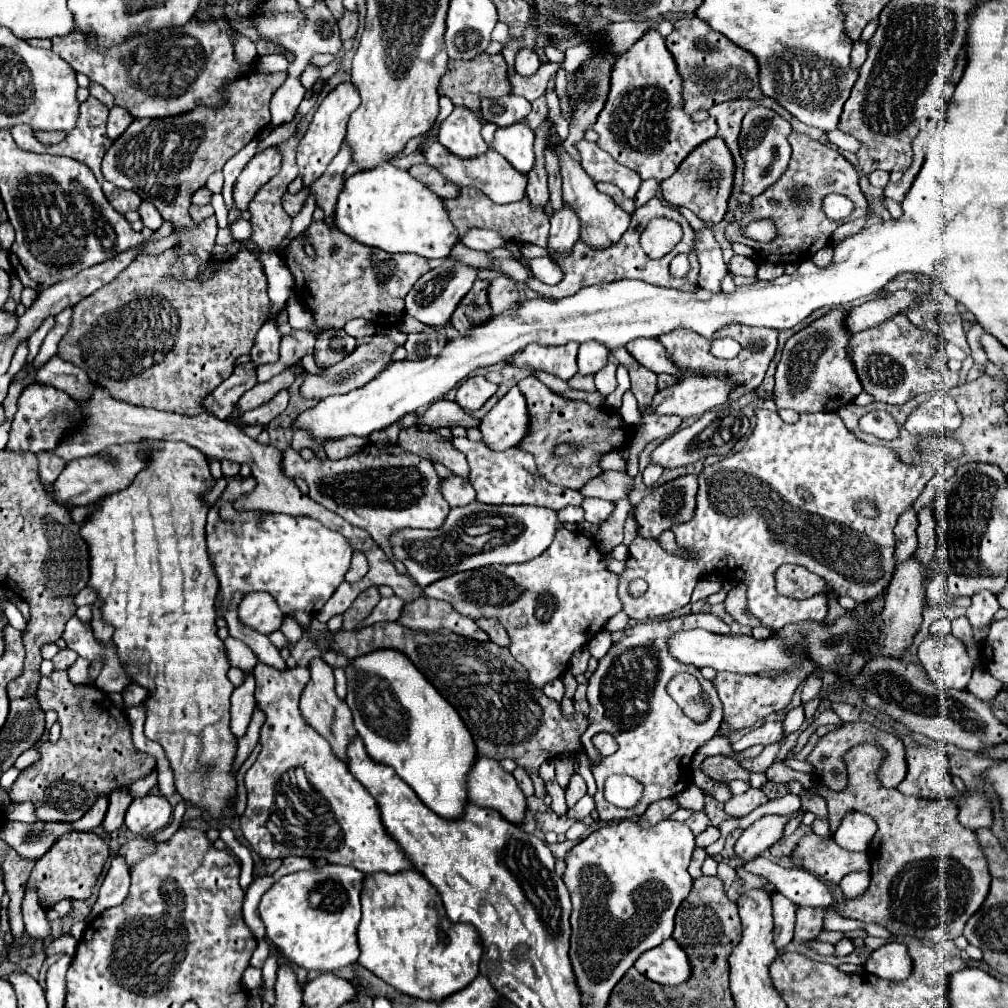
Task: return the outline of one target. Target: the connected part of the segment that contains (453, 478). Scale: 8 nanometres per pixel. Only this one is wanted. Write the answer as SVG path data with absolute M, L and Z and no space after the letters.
M449 475L441 479L441 495L451 507L463 507L465 503L475 501L475 491L471 483L457 475Z

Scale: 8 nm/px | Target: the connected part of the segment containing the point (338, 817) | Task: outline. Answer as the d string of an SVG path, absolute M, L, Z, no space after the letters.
M257 663L255 667L255 699L257 705L265 711L267 719L261 727L261 753L257 761L245 775L245 785L249 791L247 811L241 817L241 831L249 845L259 853L261 859L283 859L287 855L299 855L309 859L327 859L337 865L351 865L365 875L371 873L399 873L415 869L409 857L401 851L397 841L387 835L385 825L381 823L381 811L377 809L377 801L369 795L369 791L351 775L347 765L339 761L327 739L323 739L301 715L299 697L305 685L309 683L309 671L305 667L275 671L265 663Z

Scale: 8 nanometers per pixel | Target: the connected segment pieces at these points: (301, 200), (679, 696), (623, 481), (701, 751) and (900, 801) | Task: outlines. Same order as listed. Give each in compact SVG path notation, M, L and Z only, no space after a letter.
M301 189L297 195L285 195L283 197L283 209L291 215L291 217L295 217L299 211L301 211L301 207L305 205L305 201L307 201L307 195L309 195L309 189Z
M680 673L675 675L669 685L667 685L669 695L677 705L683 709L683 713L687 717L691 717L693 721L701 723L707 719L712 706L702 695L702 688L699 681L689 673Z
M606 472L591 479L579 490L580 493L584 497L597 497L609 501L627 497L629 491L633 489L634 479L625 472Z
M717 733L709 743L701 745L701 747L697 749L697 753L693 755L693 761L703 761L703 759L709 757L709 755L729 755L729 753L731 753L731 743L729 743L729 739Z
M861 743L855 745L845 753L845 765L847 765L847 775L849 783L845 791L833 793L825 789L823 785L815 783L809 773L793 771L785 763L775 761L767 769L767 779L775 783L789 783L789 781L799 781L801 785L807 785L815 793L823 795L827 801L829 809L829 823L831 823L831 835L837 831L841 825L841 819L851 813L859 811L869 815L877 823L877 833L867 849L870 859L871 887L865 895L857 899L843 899L841 905L833 905L835 911L843 917L857 919L863 923L877 923L885 929L889 929L897 937L917 937L919 941L933 941L933 943L943 943L943 941L953 941L963 933L963 927L967 919L981 907L989 893L989 883L991 875L987 869L985 855L981 851L981 845L977 841L977 833L963 827L957 821L957 803L953 799L917 799L917 797L905 797L897 789L885 789L881 787L877 779L877 771L885 759L887 751L883 747L871 745L871 743Z

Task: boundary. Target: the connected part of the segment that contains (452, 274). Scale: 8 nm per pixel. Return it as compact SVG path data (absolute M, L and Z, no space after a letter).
M445 257L439 261L441 263L435 263L429 273L425 273L421 279L417 279L417 283L413 285L413 289L409 291L409 295L405 299L407 315L419 319L425 325L433 325L433 327L443 327L449 321L457 303L469 293L469 289L473 287L473 283L477 279L477 273L479 273L475 267L461 263L453 257Z

